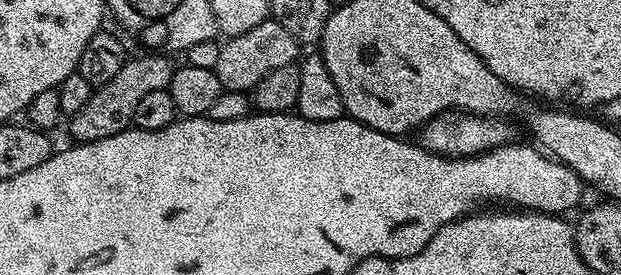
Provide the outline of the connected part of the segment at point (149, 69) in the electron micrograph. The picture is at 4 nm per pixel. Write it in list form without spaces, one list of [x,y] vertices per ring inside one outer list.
[[[145,52],[142,58],[130,57],[125,61],[118,74],[113,79],[107,80],[107,84],[96,87],[91,100],[87,100],[81,111],[68,119],[72,141],[77,144],[94,142],[130,129],[131,119],[139,100],[143,100],[143,96],[149,95],[150,92],[169,89],[169,81],[175,66],[165,58],[168,57],[161,52]]]

